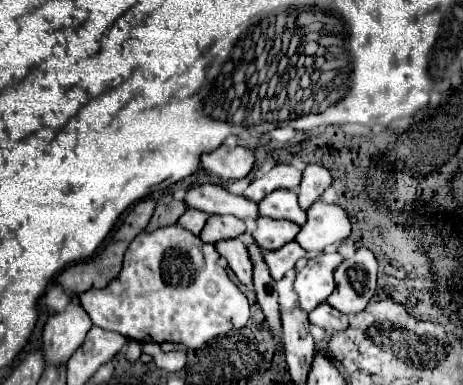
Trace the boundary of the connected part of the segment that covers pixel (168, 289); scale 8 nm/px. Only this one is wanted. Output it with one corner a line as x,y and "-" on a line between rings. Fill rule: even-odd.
178,225
160,227
152,233
142,231
128,247
120,277
104,289
90,289
80,295
84,311
92,323
116,331
142,343
182,343
200,349
210,339
238,331
250,319
246,295
218,265
214,245
200,241
194,233
-
186,257
192,263
192,281
186,285

